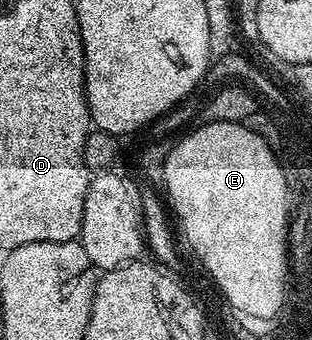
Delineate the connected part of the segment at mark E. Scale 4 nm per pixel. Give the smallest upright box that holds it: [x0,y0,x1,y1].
[163,123,283,315]

